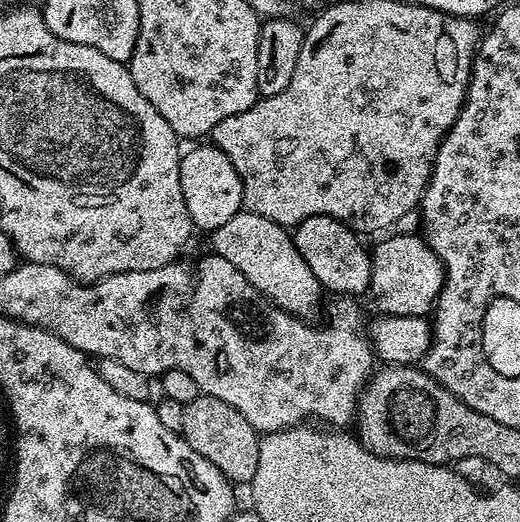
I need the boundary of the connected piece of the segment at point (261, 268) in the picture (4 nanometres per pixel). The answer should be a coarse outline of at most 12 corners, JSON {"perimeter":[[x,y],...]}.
{"perimeter":[[242,209],[212,252],[273,305],[312,318],[323,290],[282,225]]}

